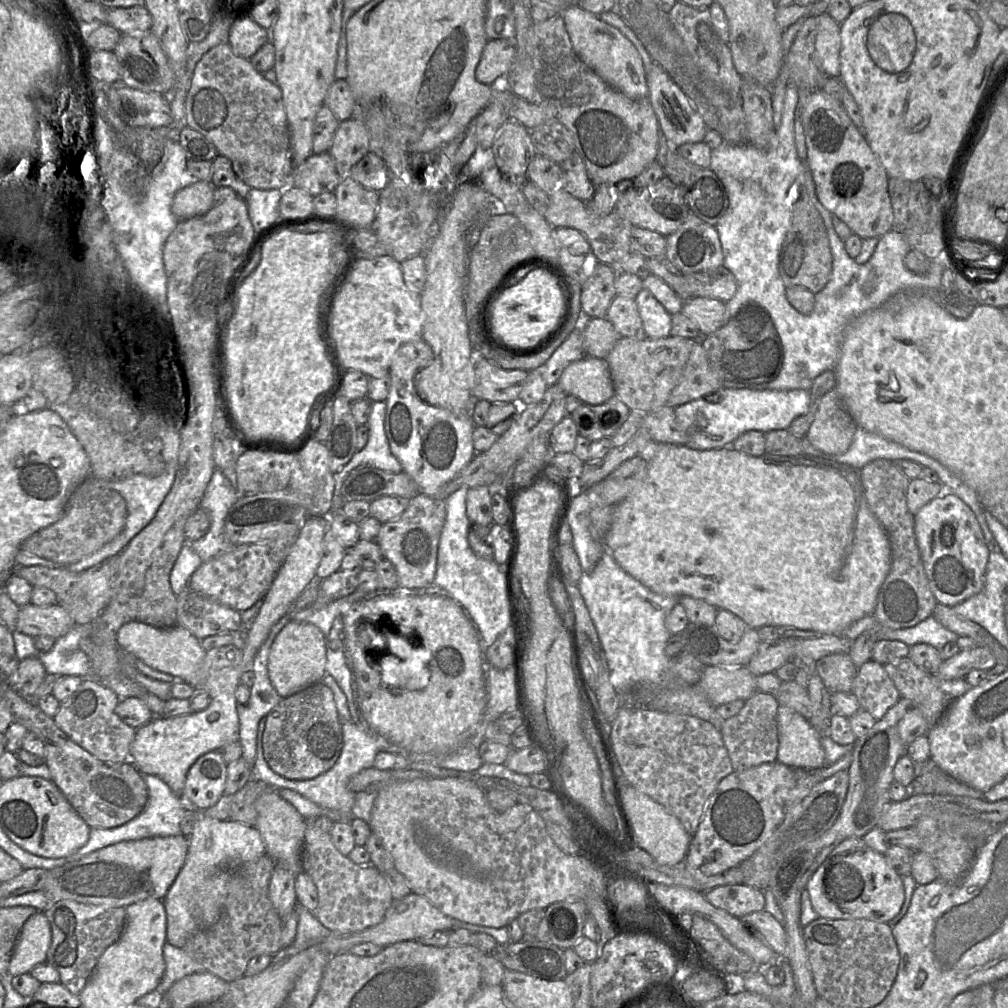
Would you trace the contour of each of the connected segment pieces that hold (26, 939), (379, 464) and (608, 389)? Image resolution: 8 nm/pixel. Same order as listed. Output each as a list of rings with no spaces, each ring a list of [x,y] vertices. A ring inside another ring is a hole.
[[[44,912],[30,916],[22,926],[8,966],[11,976],[30,971],[46,961],[51,944],[51,927]]]
[[[386,401],[371,402],[371,413],[367,422],[369,434],[365,447],[356,451],[350,461],[341,470],[334,473],[334,493],[332,511],[340,510],[342,503],[341,487],[347,475],[360,465],[369,465],[378,469],[399,473],[402,465],[391,452],[384,430]]]
[[[585,356],[580,360],[570,363],[562,372],[557,383],[566,394],[574,395],[584,404],[589,405],[602,404],[615,394],[606,360],[592,356]]]

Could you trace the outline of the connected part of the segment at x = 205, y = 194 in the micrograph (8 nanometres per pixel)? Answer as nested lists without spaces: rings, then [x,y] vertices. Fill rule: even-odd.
[[[198,180],[179,190],[173,199],[172,213],[178,221],[202,216],[213,206],[215,187],[210,180]]]

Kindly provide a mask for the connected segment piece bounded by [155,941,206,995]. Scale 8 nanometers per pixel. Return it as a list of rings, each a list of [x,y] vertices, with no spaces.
[[[168,941],[163,946],[163,957],[166,968],[155,989],[162,995],[166,994],[175,982],[185,976],[206,971],[203,965],[189,956],[182,948],[177,948]]]

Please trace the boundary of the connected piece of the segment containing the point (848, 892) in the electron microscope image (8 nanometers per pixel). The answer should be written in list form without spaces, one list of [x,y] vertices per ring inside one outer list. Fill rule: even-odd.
[[[850,837],[838,844],[809,878],[806,888],[813,909],[821,918],[867,919],[887,923],[904,901],[901,876],[885,856],[870,848],[862,837]]]

